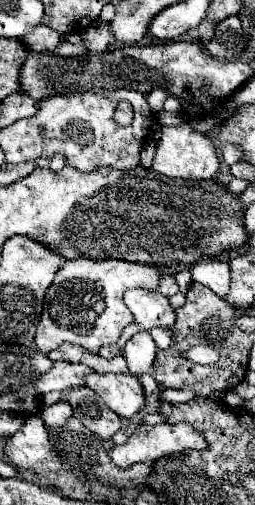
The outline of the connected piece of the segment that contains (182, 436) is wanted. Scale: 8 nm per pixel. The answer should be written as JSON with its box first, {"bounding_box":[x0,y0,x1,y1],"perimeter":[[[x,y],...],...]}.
{"bounding_box":[110,422,208,468],"perimeter":[[[180,422],[180,424],[158,424],[158,426],[140,426],[126,444],[122,446],[114,446],[110,450],[110,458],[114,460],[114,464],[118,468],[130,468],[132,464],[138,462],[154,462],[162,456],[172,456],[172,454],[180,454],[184,450],[206,450],[208,442],[202,436],[202,432],[198,432],[192,424],[188,422]]]}

